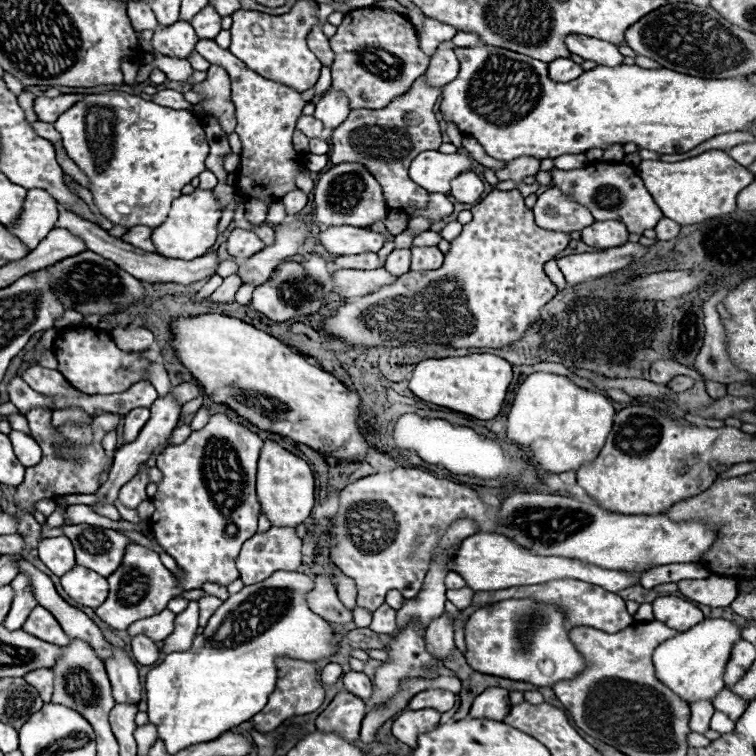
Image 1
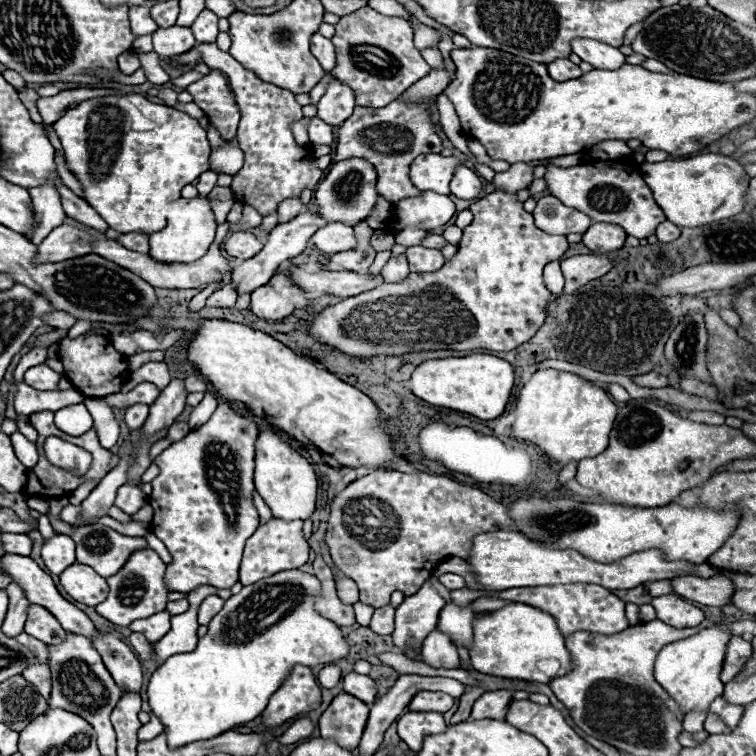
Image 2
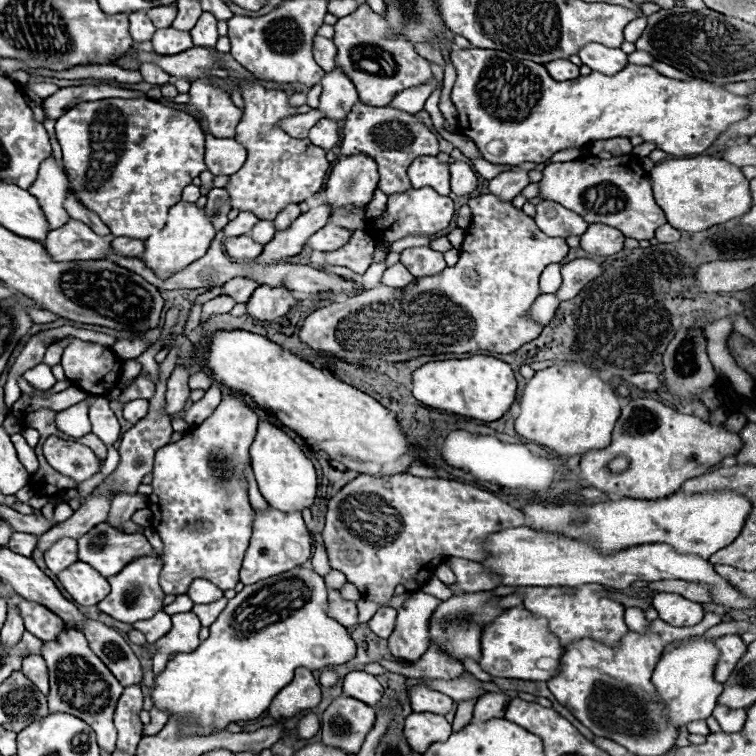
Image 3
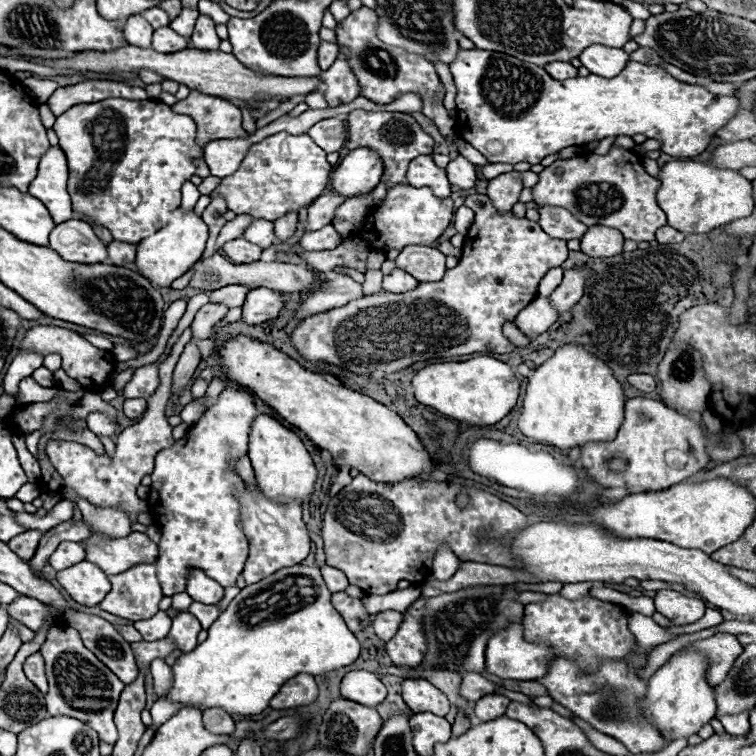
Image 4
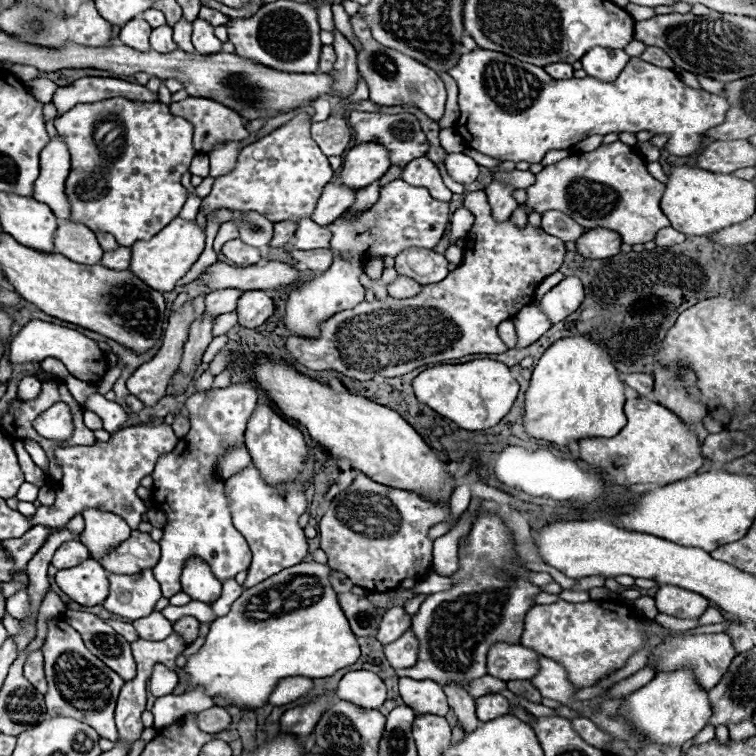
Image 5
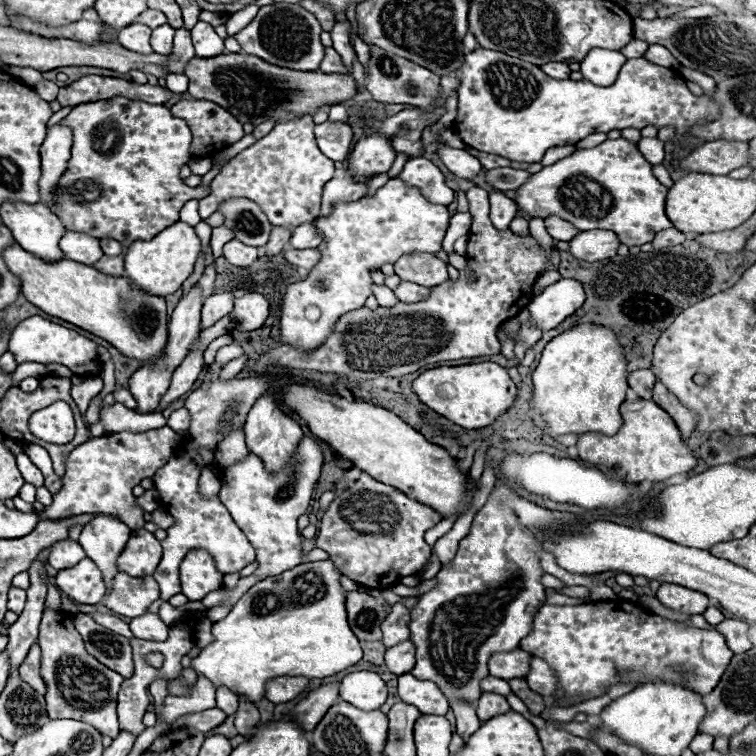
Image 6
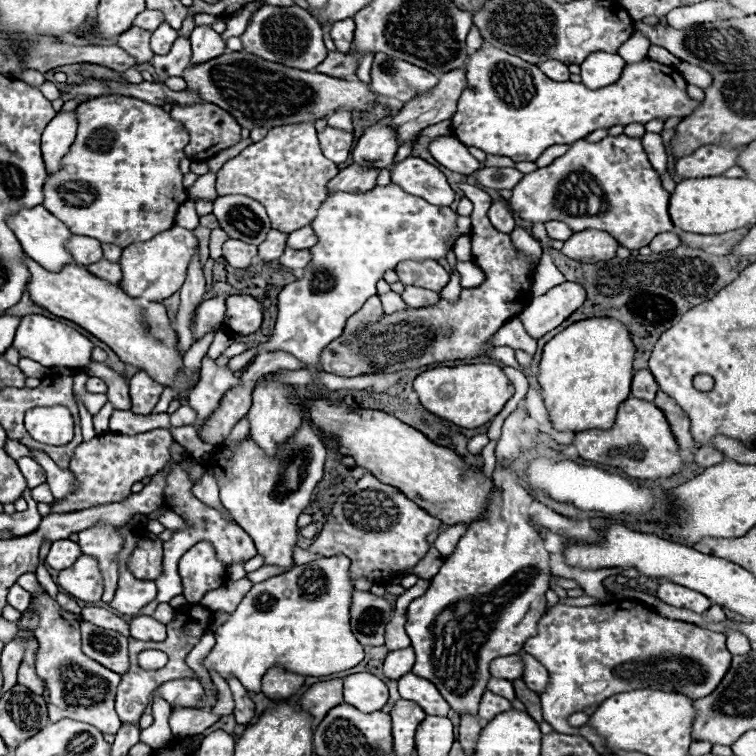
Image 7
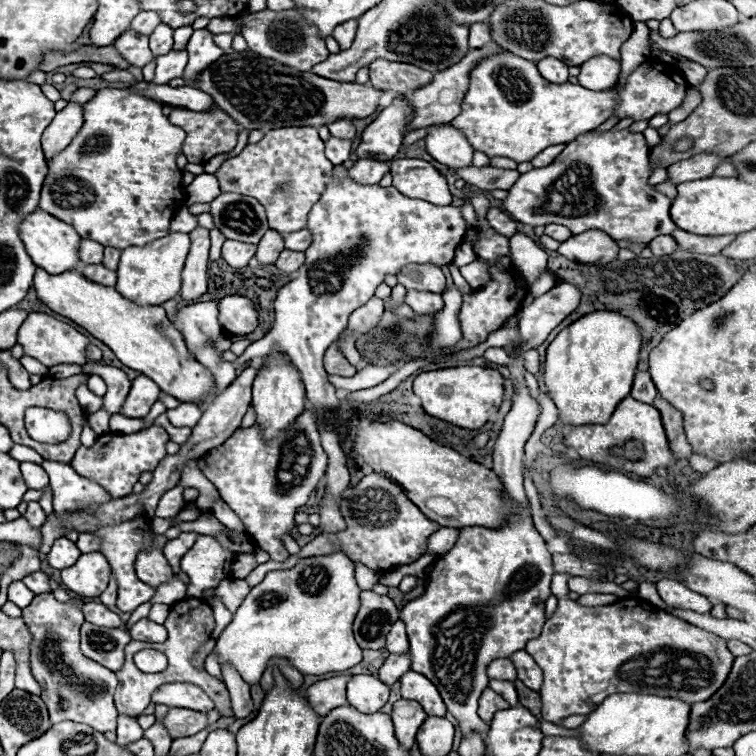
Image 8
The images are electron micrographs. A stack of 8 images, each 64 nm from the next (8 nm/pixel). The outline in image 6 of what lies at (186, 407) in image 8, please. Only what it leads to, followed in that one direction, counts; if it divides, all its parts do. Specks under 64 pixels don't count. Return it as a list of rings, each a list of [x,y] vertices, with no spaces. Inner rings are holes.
[[[180,408],[180,410],[174,410],[172,416],[168,418],[168,426],[176,432],[186,432],[188,426],[190,426],[190,414],[186,408]]]

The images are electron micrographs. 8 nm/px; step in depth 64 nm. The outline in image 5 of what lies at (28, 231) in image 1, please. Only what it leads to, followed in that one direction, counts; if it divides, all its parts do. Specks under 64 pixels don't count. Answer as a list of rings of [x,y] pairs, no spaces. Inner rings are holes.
[[[56,136],[54,140],[48,142],[48,146],[40,154],[40,176],[34,182],[34,198],[38,202],[48,204],[58,220],[66,220],[70,216],[70,202],[68,202],[66,192],[64,192],[64,182],[68,178],[68,172],[70,172],[70,154],[68,154],[64,140]]]

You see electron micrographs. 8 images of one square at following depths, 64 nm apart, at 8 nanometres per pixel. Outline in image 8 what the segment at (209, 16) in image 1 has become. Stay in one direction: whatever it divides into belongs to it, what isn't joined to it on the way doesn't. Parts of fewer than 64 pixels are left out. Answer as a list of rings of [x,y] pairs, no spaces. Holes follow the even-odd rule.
[[[206,28],[194,30],[190,42],[188,42],[188,66],[184,70],[184,78],[192,80],[204,66],[216,62],[224,50],[214,42],[214,34]]]

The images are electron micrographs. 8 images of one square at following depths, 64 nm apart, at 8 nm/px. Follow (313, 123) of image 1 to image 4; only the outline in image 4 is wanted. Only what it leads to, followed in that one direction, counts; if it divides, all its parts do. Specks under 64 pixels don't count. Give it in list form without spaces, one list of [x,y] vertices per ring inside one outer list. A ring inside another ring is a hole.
[[[326,118],[308,130],[308,136],[326,152],[338,152],[346,142],[344,122],[338,118]]]

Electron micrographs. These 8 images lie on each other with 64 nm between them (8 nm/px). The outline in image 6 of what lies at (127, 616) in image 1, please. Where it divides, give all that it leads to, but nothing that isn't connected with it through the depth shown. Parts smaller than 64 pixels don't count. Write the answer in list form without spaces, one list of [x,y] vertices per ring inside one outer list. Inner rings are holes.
[[[116,574],[112,580],[112,592],[106,598],[106,608],[120,616],[138,618],[148,612],[150,604],[160,598],[158,582],[152,576],[132,578],[128,574]]]

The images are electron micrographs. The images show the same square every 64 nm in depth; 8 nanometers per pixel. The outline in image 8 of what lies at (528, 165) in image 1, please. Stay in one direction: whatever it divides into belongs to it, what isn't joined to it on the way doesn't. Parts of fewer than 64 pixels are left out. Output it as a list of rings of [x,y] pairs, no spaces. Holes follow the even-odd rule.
[[[490,208],[488,210],[488,222],[496,232],[500,232],[500,234],[504,234],[508,238],[518,230],[516,220],[512,220],[502,208]]]

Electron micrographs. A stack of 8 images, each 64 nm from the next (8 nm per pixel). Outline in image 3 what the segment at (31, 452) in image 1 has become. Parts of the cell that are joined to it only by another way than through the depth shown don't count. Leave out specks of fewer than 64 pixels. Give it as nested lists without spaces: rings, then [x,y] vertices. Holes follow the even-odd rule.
[[[12,434],[12,442],[14,442],[16,450],[18,450],[18,458],[20,458],[20,462],[24,464],[24,468],[26,468],[30,474],[36,472],[38,460],[36,460],[34,448],[28,446],[28,442],[26,442],[26,438],[24,438],[22,434]]]

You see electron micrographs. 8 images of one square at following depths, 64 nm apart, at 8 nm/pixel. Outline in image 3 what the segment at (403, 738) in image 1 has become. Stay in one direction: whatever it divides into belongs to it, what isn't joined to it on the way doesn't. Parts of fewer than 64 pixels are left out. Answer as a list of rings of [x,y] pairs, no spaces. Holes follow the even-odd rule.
[[[412,712],[404,718],[404,736],[414,752],[424,754],[432,742],[444,742],[452,734],[452,726],[444,716],[432,712]]]

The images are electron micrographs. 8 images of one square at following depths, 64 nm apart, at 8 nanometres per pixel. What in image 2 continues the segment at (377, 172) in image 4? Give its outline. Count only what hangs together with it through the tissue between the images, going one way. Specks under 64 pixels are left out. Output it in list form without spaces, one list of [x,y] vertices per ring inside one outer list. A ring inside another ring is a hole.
[[[350,158],[344,162],[334,162],[326,178],[318,182],[316,188],[316,204],[318,214],[324,222],[344,222],[350,226],[356,226],[364,222],[376,208],[378,190],[376,190],[376,172],[370,162],[364,162],[362,158]]]

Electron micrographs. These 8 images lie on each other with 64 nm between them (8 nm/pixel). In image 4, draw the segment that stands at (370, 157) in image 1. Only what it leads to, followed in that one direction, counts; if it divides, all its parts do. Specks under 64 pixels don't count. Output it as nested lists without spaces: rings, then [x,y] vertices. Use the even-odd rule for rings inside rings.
[[[352,110],[346,118],[348,122],[348,138],[344,144],[344,150],[356,150],[356,148],[370,148],[380,154],[384,162],[384,182],[386,188],[392,188],[396,184],[408,184],[406,170],[408,162],[416,156],[432,154],[434,152],[434,140],[430,134],[426,134],[420,124],[410,114],[400,112],[368,112],[368,110]]]

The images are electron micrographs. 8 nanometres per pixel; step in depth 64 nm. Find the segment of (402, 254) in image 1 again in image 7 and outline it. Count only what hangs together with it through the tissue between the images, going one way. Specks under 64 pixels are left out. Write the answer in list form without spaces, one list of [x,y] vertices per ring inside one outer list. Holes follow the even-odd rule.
[[[404,286],[404,292],[400,296],[412,308],[430,306],[430,304],[438,302],[438,292],[432,292],[432,290],[426,290],[426,288],[418,288],[418,286]]]

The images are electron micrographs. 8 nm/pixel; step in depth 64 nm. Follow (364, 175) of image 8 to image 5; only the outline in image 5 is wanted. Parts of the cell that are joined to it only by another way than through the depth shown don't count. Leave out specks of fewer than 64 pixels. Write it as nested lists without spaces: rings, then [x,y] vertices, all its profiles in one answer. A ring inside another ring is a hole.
[[[328,182],[316,204],[312,220],[318,226],[326,226],[328,222],[334,222],[354,202],[354,194],[356,190],[348,190],[346,186],[340,186],[340,182]]]

